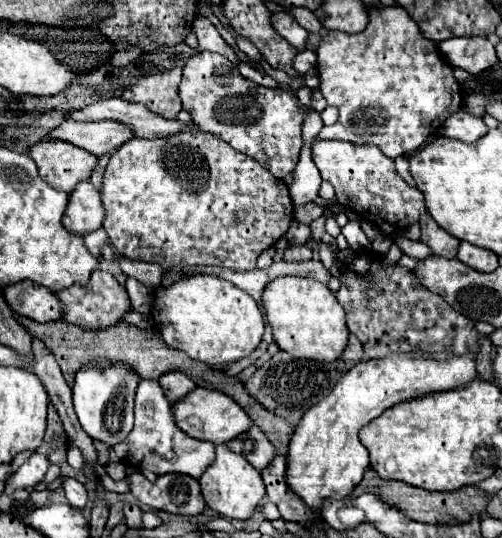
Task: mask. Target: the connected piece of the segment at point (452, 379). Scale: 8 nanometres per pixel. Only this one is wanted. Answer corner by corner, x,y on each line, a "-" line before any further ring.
393,352
387,358
357,364
343,374
329,396
311,406
297,424
289,444
285,482
319,516
325,498
349,496
369,468
369,452
359,440
361,426
403,400
459,388
473,378
477,378
475,354
457,356
451,352
431,352
427,358
413,356
411,352

